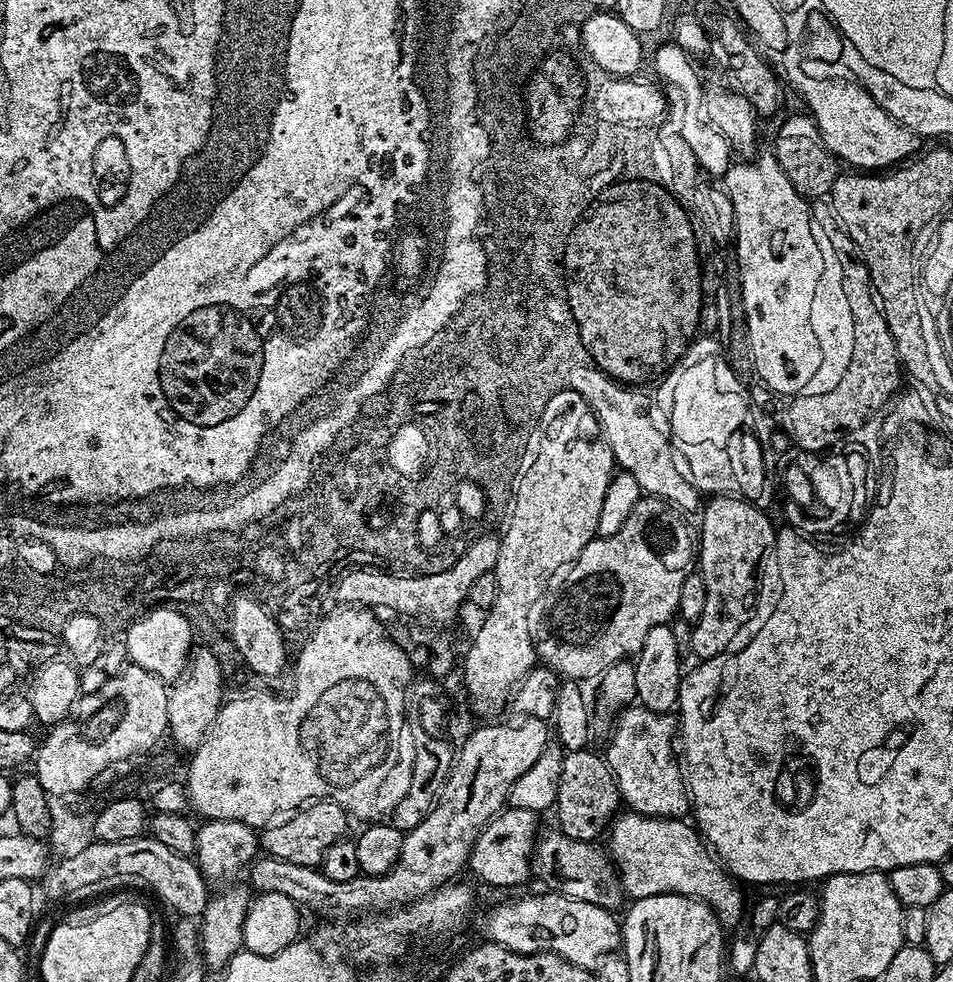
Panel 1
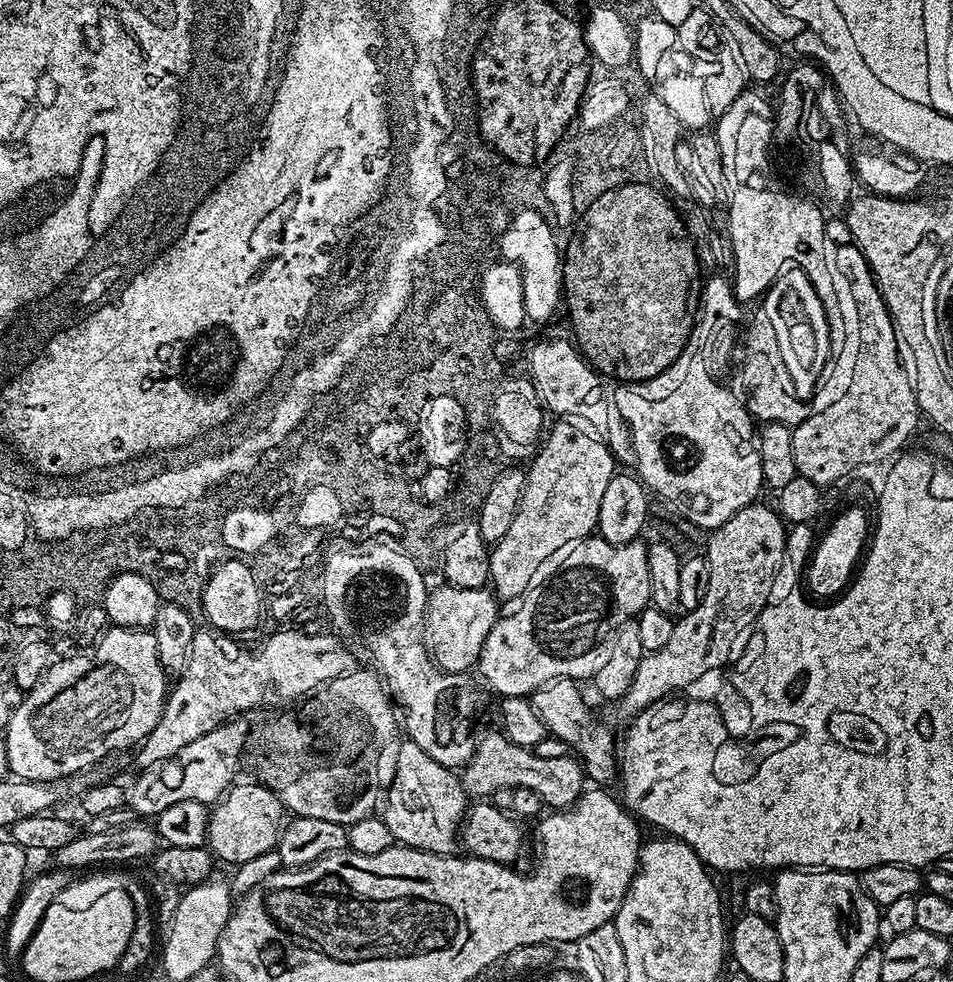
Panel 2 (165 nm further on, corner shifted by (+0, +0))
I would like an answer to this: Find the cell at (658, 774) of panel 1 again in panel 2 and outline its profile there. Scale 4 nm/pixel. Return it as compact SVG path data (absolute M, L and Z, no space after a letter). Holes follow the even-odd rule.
M549 680L547 684L531 693L532 709L542 718L549 733L556 740L563 742L582 761L587 779L596 786L608 786L618 776L618 740L600 720L592 717L584 696L580 693L581 685L575 680Z

